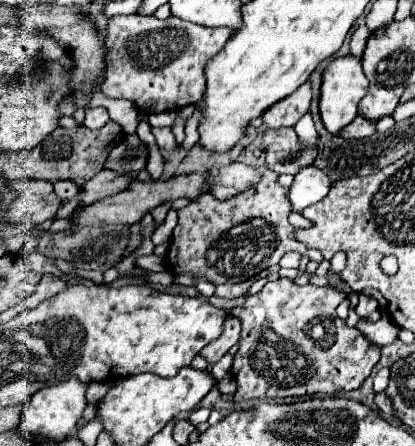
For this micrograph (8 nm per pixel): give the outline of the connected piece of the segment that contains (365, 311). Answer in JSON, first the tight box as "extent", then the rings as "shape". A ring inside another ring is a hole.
{"extent":[356,295,378,317],"shape":[[[360,295],[360,301],[356,305],[356,313],[360,317],[370,317],[374,311],[378,309],[378,301],[374,297],[366,297],[366,295]]]}

